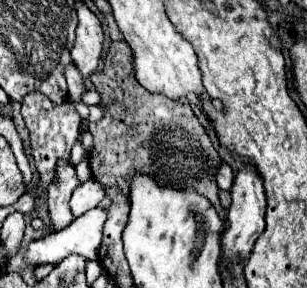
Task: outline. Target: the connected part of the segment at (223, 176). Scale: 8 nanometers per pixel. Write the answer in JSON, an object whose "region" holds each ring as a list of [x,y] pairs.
{"region":[[[220,163],[220,169],[218,169],[218,173],[216,173],[216,185],[218,185],[222,191],[230,191],[232,181],[234,181],[232,169],[230,169],[226,163]]]}

